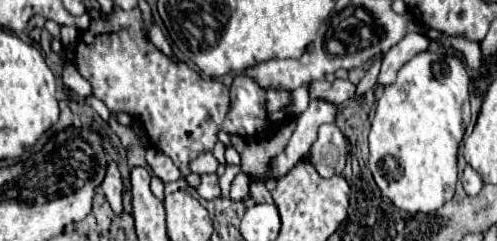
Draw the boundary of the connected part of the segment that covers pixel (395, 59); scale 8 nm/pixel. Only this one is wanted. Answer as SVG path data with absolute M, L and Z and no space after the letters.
M408 33L398 45L394 45L382 59L382 67L380 67L380 75L376 85L392 85L392 81L396 81L396 73L398 69L410 61L418 51L426 51L426 47L430 45L430 41L422 35L422 33Z

